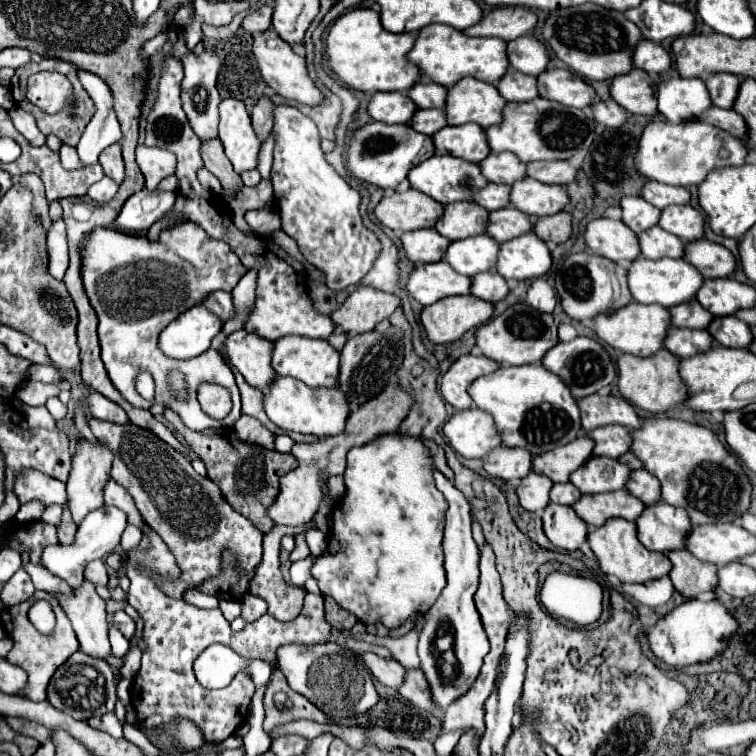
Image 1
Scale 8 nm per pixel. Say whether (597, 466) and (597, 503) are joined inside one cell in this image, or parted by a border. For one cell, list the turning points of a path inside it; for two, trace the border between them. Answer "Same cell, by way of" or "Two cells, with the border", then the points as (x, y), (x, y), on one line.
Two cells, with the border (583, 495), (597, 493), (612, 493), (616, 490), (621, 490), (622, 488), (626, 487)

